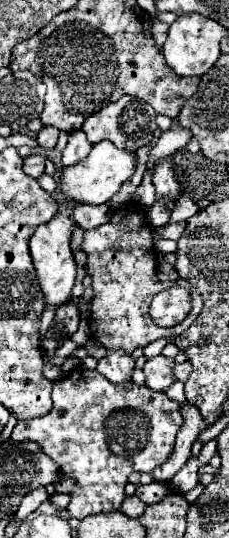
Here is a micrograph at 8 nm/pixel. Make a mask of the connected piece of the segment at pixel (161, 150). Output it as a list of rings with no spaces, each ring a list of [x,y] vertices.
[[[174,120],[172,126],[170,126],[170,130],[164,132],[160,136],[160,140],[156,142],[156,146],[150,150],[150,162],[148,164],[154,168],[162,158],[172,156],[176,150],[184,148],[190,138],[192,138],[192,132],[186,130],[186,128],[180,128],[178,120]]]

